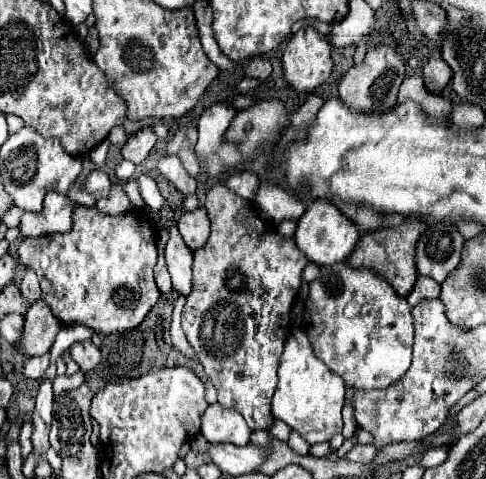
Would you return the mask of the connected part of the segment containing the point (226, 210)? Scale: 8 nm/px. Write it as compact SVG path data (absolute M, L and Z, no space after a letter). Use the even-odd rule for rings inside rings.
M224 183L214 185L206 193L204 209L208 211L212 233L206 247L194 251L194 281L182 313L182 329L206 377L218 389L218 403L226 409L240 411L252 431L268 429L274 423L270 401L276 391L276 371L288 337L290 311L302 283L302 271L310 261L298 251L294 239L282 237L276 225L266 223L250 201L238 197Z

